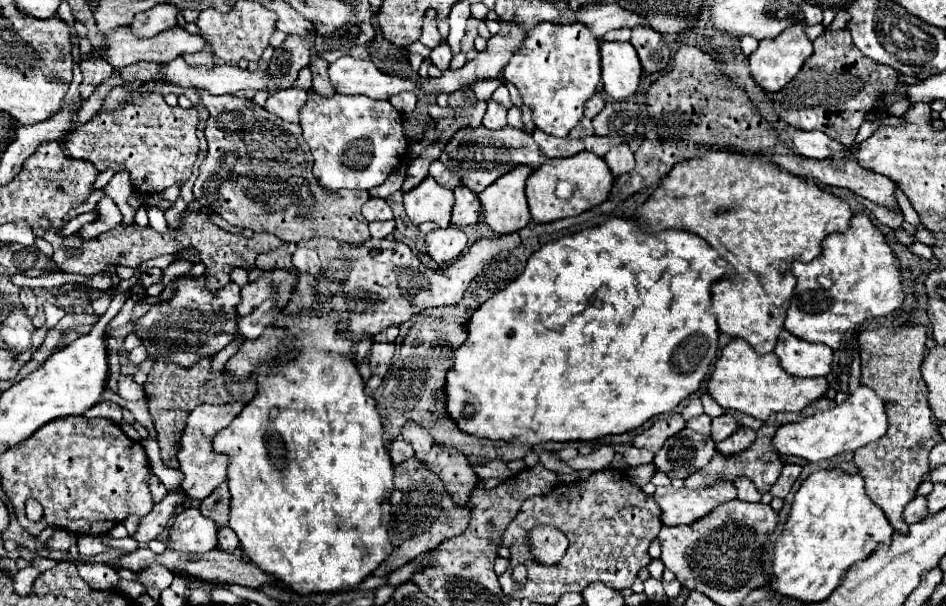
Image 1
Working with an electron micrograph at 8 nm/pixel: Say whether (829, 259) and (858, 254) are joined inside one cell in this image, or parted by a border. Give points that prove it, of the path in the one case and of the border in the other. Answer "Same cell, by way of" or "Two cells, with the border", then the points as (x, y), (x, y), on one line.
Same cell, by way of (844, 263)

